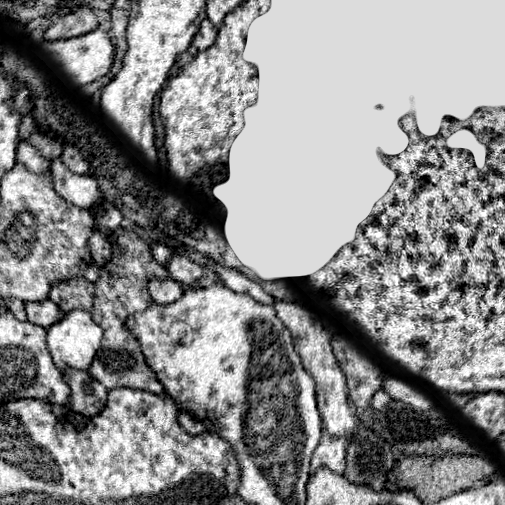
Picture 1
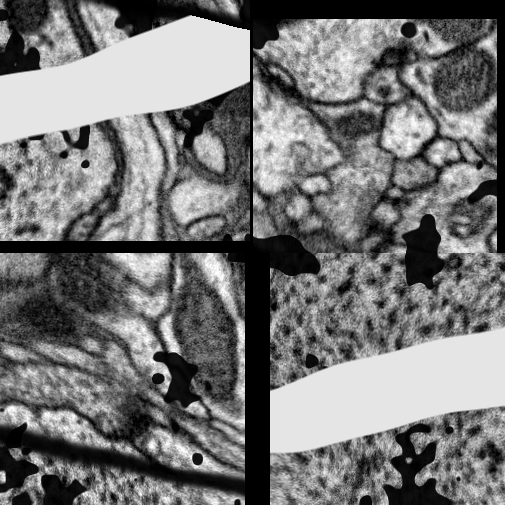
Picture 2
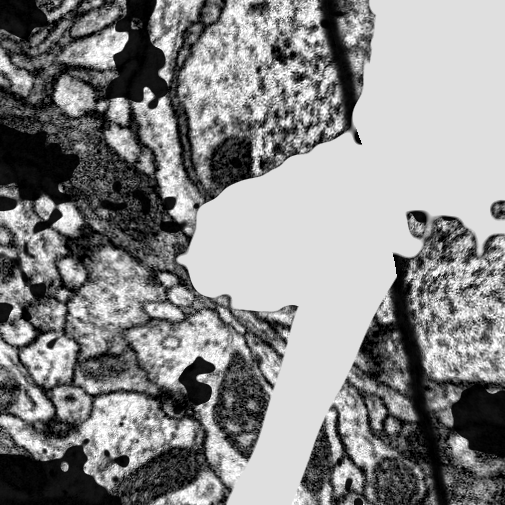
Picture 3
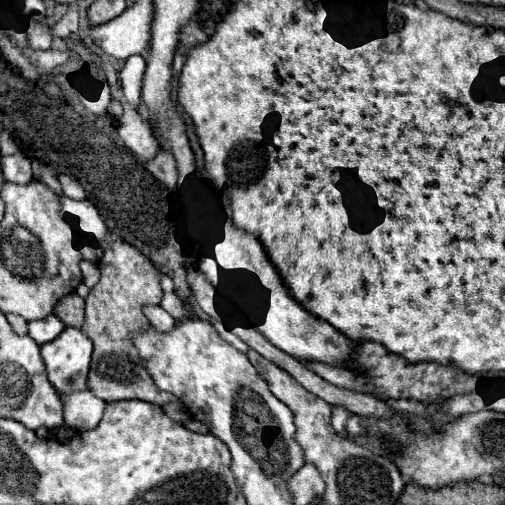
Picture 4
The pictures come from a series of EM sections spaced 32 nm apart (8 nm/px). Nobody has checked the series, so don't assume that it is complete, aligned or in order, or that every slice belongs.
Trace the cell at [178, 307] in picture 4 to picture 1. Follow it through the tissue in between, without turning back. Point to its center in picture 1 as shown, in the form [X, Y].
[187, 272]

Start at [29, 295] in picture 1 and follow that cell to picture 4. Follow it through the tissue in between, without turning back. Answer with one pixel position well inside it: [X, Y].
[36, 256]

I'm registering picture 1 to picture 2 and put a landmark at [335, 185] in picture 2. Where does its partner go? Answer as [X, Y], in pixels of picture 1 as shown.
[145, 288]

